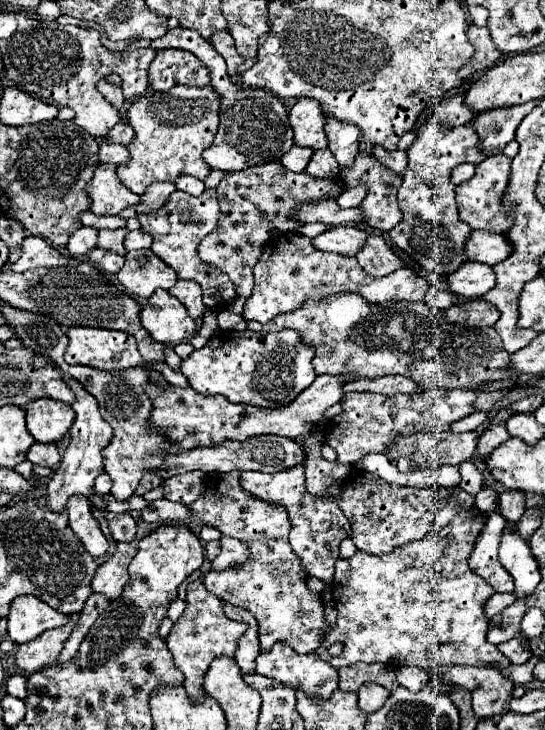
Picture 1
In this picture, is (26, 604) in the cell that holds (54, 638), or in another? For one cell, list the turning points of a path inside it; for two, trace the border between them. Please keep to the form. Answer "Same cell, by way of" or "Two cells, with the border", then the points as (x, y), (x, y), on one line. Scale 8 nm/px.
Two cells, with the border (18, 645), (33, 641), (33, 639), (40, 637), (41, 633), (49, 629), (56, 629), (66, 625), (69, 622), (69, 616)

